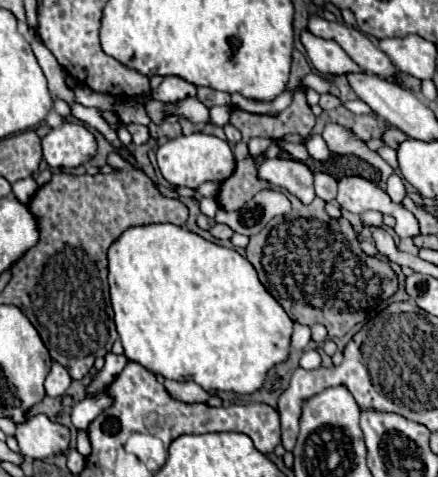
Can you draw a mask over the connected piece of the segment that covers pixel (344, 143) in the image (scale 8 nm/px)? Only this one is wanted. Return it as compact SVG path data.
M328 124L328 126L324 128L324 132L322 132L322 138L324 138L324 142L328 144L328 150L330 150L332 154L356 154L356 156L360 156L362 160L370 162L374 168L378 168L378 170L382 172L380 188L382 188L382 190L387 189L386 182L388 178L394 174L394 170L392 170L376 152L372 152L360 138L356 138L348 128L338 126L338 124Z

